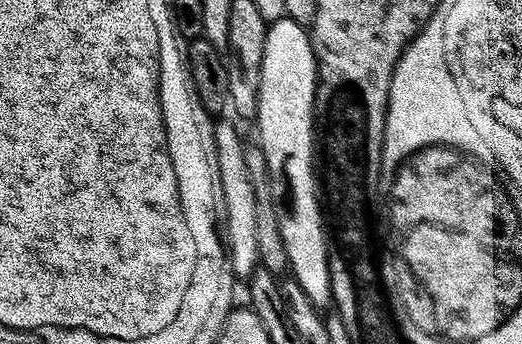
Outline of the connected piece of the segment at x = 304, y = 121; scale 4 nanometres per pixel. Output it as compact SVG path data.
M286 18L271 22L265 38L265 58L261 62L257 144L265 154L271 175L281 242L285 242L290 275L299 283L312 308L323 310L332 299L327 231L323 229L323 207L319 204L315 166L316 85L314 46L308 29Z

